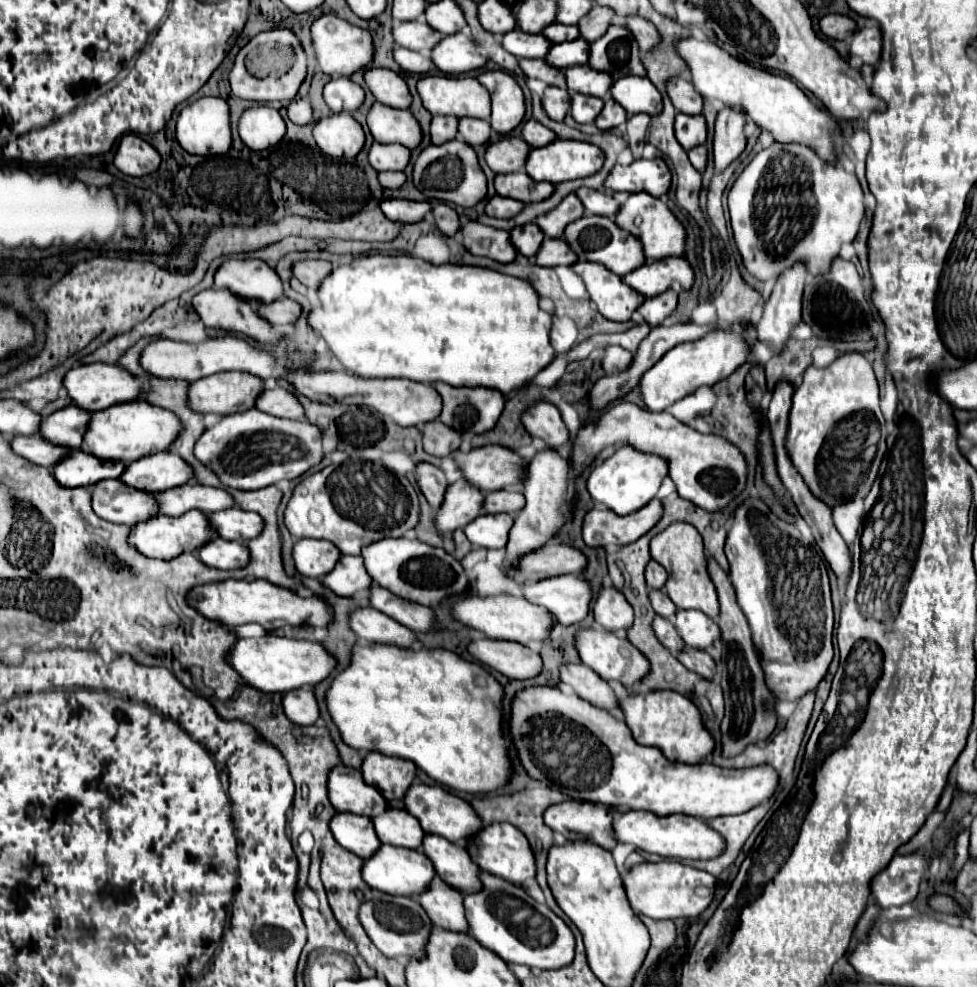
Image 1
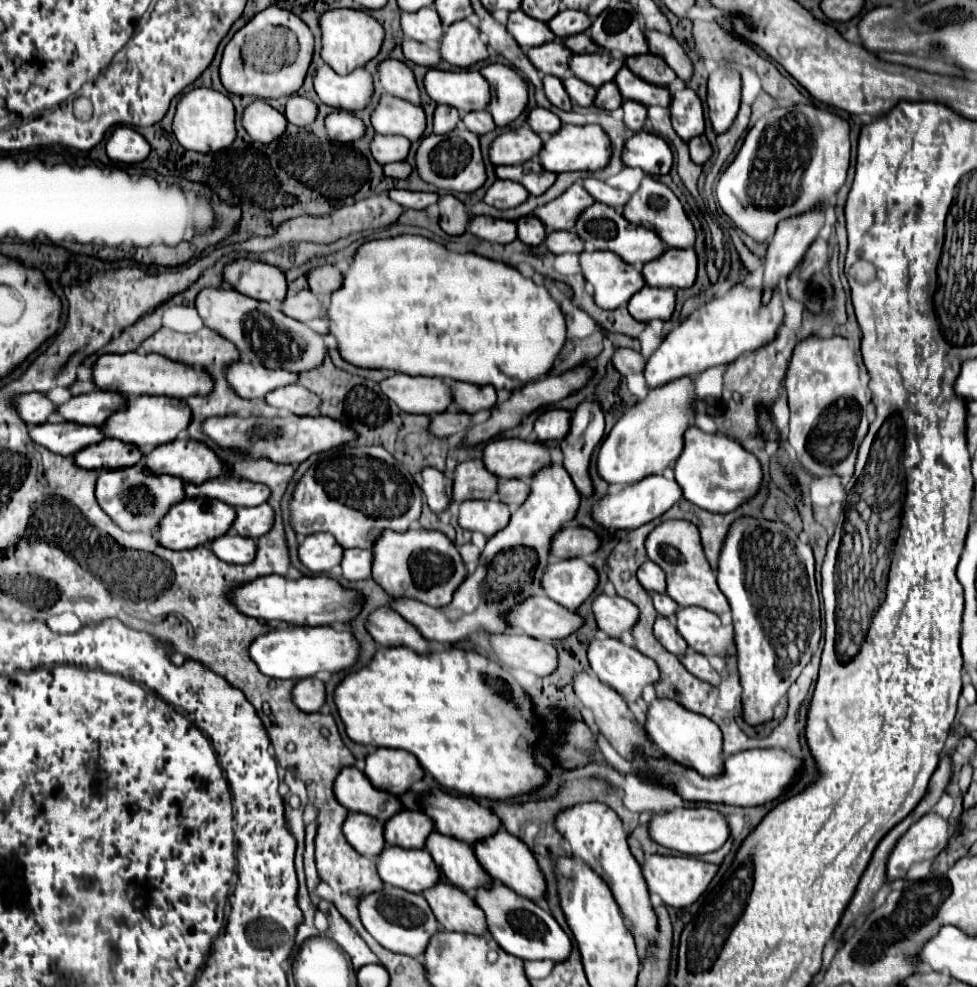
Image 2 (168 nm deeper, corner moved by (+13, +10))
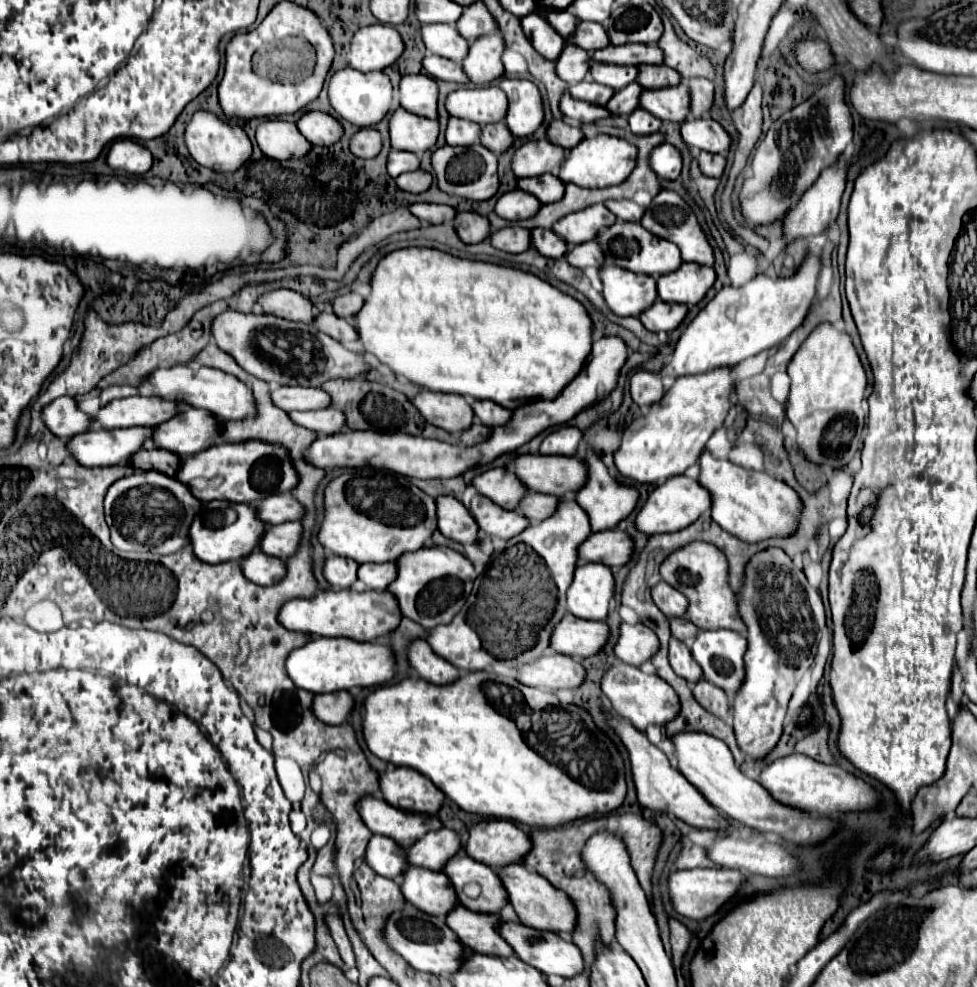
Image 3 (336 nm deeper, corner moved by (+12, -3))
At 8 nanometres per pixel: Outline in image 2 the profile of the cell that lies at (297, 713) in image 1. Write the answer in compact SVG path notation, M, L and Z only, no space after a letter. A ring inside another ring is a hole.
M303 678L293 688L293 702L305 712L319 712L325 698L325 682L319 678Z

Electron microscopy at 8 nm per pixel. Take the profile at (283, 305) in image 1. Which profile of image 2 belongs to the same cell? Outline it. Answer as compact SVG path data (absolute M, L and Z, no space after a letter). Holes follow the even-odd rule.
M303 290L303 292L297 292L297 294L289 294L285 298L281 310L287 316L293 316L293 318L297 318L301 322L309 322L309 320L325 316L323 302L309 290Z

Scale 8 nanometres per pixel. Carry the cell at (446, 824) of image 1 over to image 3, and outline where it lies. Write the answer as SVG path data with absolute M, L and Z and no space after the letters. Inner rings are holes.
M506 819L478 821L468 827L468 839L462 851L472 859L496 869L508 863L520 863L530 849L530 837Z

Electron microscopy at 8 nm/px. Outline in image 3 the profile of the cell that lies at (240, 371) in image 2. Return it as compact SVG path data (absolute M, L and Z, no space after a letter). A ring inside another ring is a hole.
M278 387L270 391L270 399L284 411L310 411L330 405L330 397L322 389L314 387Z

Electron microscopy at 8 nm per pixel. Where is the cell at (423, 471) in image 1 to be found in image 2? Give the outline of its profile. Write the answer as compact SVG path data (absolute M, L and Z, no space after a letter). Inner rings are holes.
M425 468L421 472L423 476L423 494L427 498L427 504L429 508L435 512L435 514L441 514L449 508L449 500L451 500L451 494L453 494L453 480L447 478L443 472L435 470L435 468Z

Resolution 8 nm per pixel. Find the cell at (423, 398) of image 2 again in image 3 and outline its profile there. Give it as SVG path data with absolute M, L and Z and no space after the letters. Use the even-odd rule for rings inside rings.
M422 389L422 393L412 397L410 401L422 413L422 417L430 421L430 425L446 429L448 433L460 433L468 429L474 419L472 407L462 395L434 393Z

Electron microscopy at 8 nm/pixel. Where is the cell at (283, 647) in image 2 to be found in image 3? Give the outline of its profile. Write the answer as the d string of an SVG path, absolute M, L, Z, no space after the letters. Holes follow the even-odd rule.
M312 637L306 645L288 653L284 669L296 687L310 693L330 693L358 685L384 685L394 675L394 661L390 649L380 643L358 643L342 637Z

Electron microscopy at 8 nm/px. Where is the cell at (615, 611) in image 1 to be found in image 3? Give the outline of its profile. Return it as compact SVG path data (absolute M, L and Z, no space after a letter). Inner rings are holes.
M620 623L620 635L614 645L614 655L628 663L628 665L640 665L642 661L650 659L658 649L658 637L652 629L646 625L628 625Z

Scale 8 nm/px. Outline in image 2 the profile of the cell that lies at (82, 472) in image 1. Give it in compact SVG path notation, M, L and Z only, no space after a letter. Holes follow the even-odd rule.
M103 440L99 444L93 444L89 448L83 448L77 452L75 462L81 468L93 468L93 470L115 470L115 468L127 468L137 462L141 462L145 454L135 444L121 444L121 440Z

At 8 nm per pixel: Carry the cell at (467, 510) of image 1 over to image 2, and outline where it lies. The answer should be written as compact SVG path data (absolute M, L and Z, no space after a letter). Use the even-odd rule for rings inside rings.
M467 460L455 468L453 476L453 502L463 500L489 500L497 498L499 480L491 474L481 460Z

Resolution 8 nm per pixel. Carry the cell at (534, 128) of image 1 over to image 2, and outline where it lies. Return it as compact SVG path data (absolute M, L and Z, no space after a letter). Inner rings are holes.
M539 106L529 112L527 122L529 122L529 126L531 126L537 134L541 134L541 136L545 136L545 134L555 134L557 128L563 126L563 122L559 120L557 114L553 114L553 112L547 110L547 108L539 108Z

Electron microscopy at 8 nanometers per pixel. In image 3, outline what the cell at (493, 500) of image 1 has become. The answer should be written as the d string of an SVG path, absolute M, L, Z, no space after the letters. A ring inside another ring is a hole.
M528 491L526 497L518 503L518 511L528 519L530 525L534 525L534 523L542 521L544 517L550 517L554 513L556 505L558 505L558 497Z

